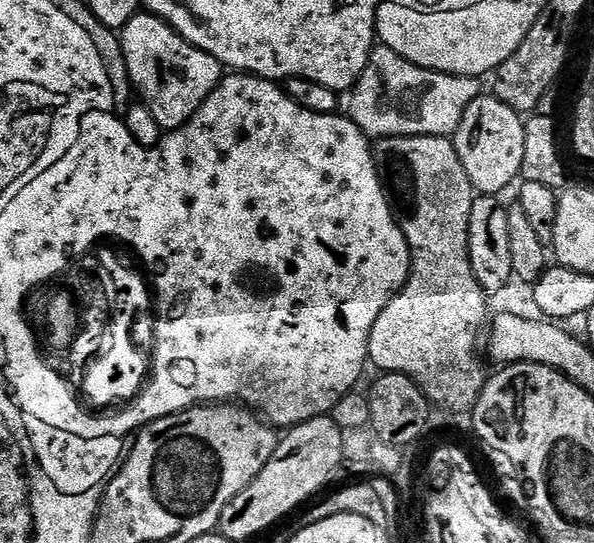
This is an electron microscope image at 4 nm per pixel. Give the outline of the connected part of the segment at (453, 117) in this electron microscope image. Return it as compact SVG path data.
M376 45L371 48L371 56L350 92L351 111L349 117L360 127L364 135L388 139L402 135L442 135L454 136L461 125L461 117L465 117L465 109L481 94L478 78L470 79L464 75L446 75L443 71L430 71L421 65L413 65L413 61L405 61L393 49Z

